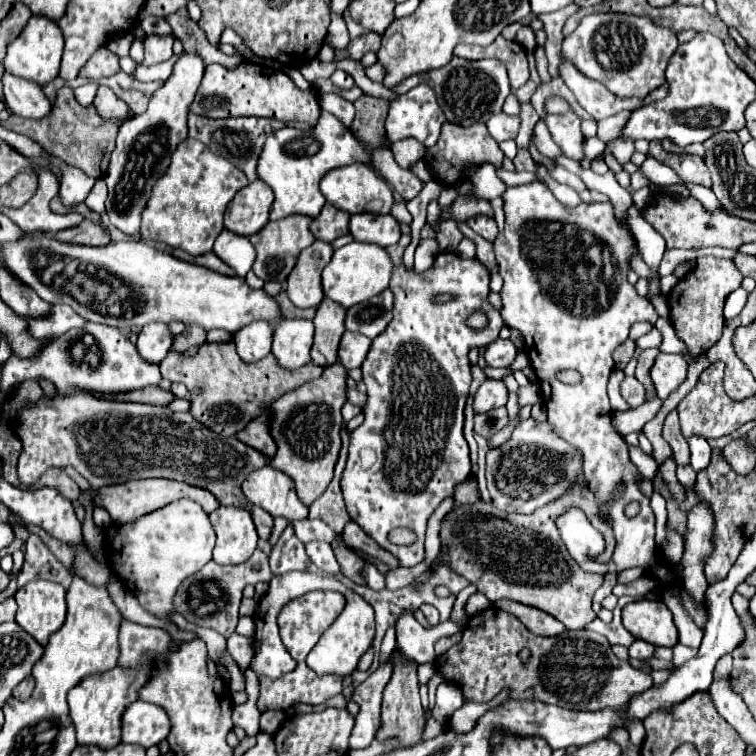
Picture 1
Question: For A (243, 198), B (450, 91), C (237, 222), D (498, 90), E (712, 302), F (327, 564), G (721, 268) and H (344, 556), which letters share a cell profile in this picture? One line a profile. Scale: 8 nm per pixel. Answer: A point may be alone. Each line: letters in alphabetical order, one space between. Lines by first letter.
A C
B D
E G
F
H

